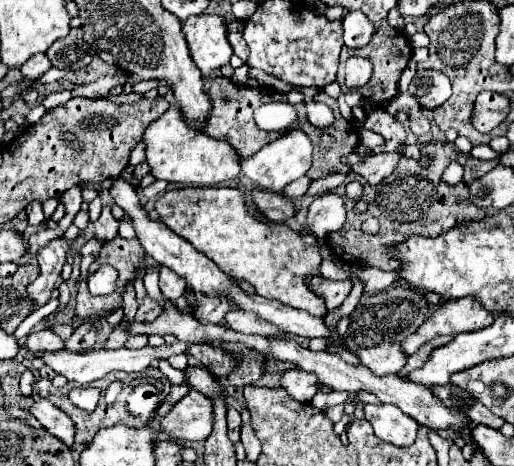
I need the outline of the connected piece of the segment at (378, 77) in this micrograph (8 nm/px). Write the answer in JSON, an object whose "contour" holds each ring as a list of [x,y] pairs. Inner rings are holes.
{"contour":[[[382,23],[382,25],[378,27],[378,31],[374,33],[372,41],[370,41],[366,47],[362,47],[362,49],[346,49],[346,47],[344,47],[344,53],[346,53],[348,57],[350,57],[350,55],[362,55],[362,57],[370,59],[370,63],[374,65],[372,79],[370,79],[364,87],[360,87],[358,93],[360,93],[366,101],[370,101],[370,103],[386,103],[386,101],[390,101],[390,99],[398,93],[396,83],[398,83],[398,77],[402,75],[404,67],[406,67],[408,61],[410,61],[412,47],[410,47],[410,41],[406,39],[406,35],[404,35],[402,31],[396,31],[396,29],[392,29],[388,23]]]}

